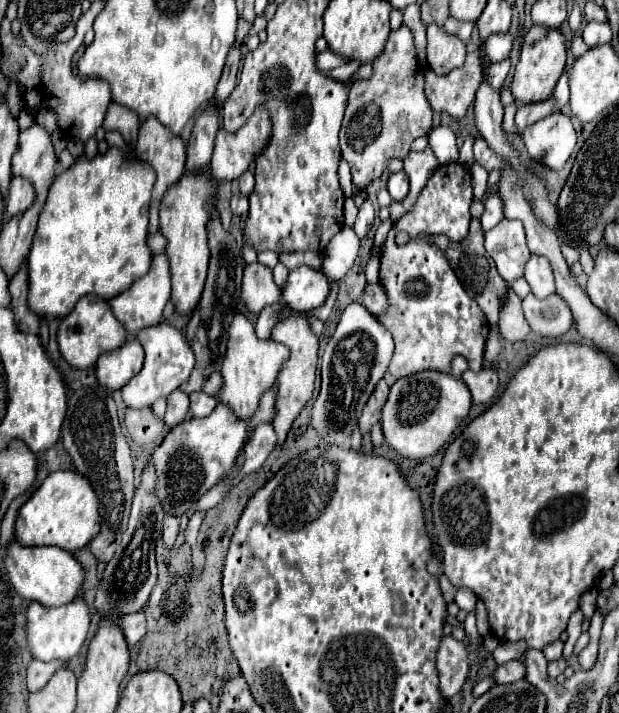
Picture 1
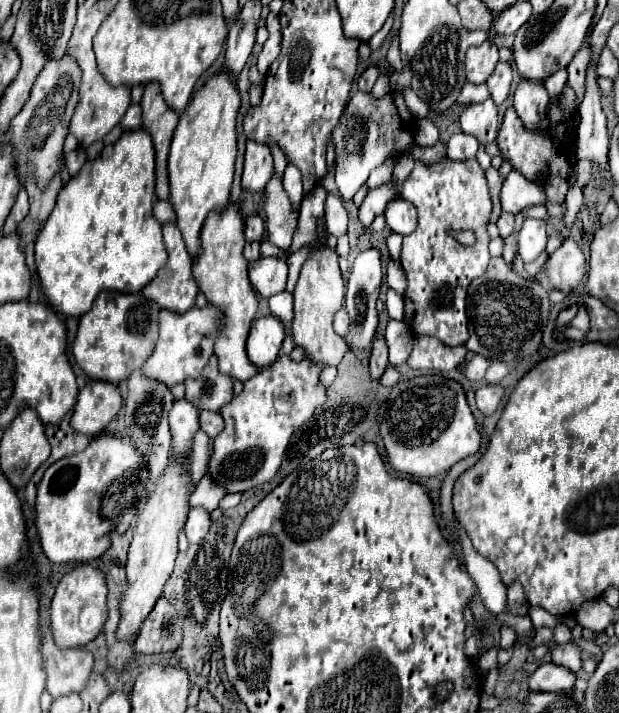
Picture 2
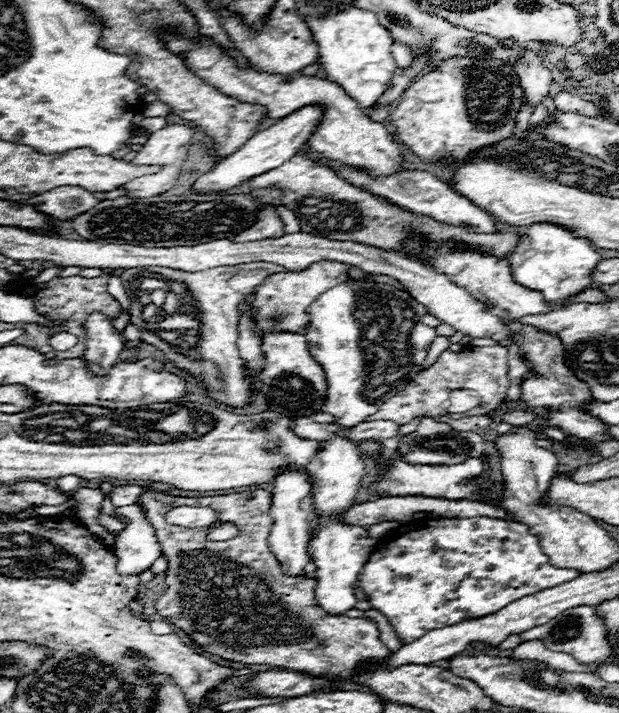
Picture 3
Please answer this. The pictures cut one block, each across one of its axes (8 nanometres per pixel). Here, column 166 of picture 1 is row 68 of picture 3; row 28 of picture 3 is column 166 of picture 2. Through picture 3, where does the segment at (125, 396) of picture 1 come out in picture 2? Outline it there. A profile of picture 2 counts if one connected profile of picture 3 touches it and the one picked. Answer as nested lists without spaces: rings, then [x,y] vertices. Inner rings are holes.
[[[190,308],[184,314],[162,310],[158,316],[158,342],[150,358],[142,366],[144,378],[158,380],[172,388],[188,378],[200,376],[204,364],[208,364],[210,356],[214,354],[214,340],[220,332],[220,322],[216,320],[216,308]]]

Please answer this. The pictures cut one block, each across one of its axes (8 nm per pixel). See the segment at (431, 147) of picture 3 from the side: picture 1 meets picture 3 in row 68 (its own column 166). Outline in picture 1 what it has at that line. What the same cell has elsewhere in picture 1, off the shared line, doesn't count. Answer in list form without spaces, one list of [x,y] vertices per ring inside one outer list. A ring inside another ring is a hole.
[[[218,404],[204,418],[188,418],[168,430],[162,444],[152,450],[148,460],[156,470],[156,494],[164,514],[186,514],[206,490],[216,486],[230,472],[230,466],[248,436],[248,422],[236,418],[226,404]]]

